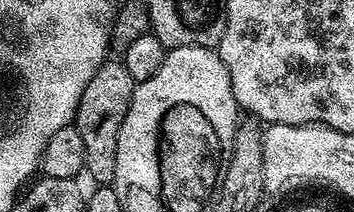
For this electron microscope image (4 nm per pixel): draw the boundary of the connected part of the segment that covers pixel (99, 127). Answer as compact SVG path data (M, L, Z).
M107 59L96 71L96 75L88 79L88 87L84 87L84 95L80 95L80 103L72 124L80 131L80 140L84 143L85 172L90 173L91 179L98 181L94 183L99 186L109 186L114 180L116 143L135 84L132 75L128 75L128 67L121 60Z

